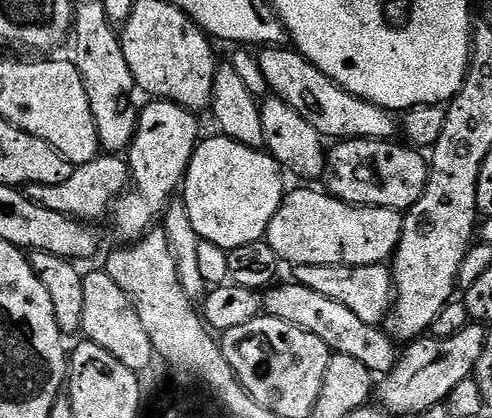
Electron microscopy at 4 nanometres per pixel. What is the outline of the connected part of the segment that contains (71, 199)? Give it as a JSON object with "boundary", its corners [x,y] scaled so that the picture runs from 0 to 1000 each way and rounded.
{"boundary":[[[207,366],[193,383],[185,383],[177,392],[150,402],[144,423],[128,431],[128,440],[87,440],[85,445],[49,447],[47,462],[55,467],[71,488],[79,488],[87,498],[104,498],[104,507],[120,507],[132,512],[138,522],[159,524],[175,536],[195,533],[195,522],[205,522],[224,510],[226,495],[248,464],[254,462],[264,443],[266,419],[262,411],[260,385],[252,376],[234,368]]]}

